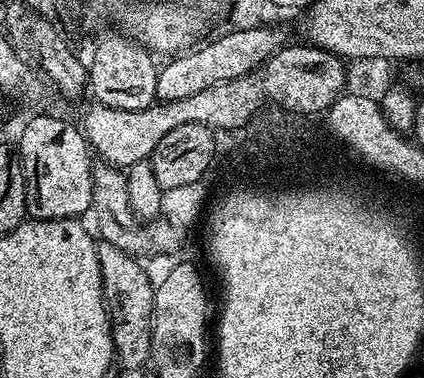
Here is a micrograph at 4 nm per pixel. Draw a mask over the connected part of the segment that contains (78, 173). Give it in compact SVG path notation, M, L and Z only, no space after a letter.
M33 117L21 129L21 166L25 172L25 211L34 221L77 219L92 206L94 160L85 134L61 117Z

